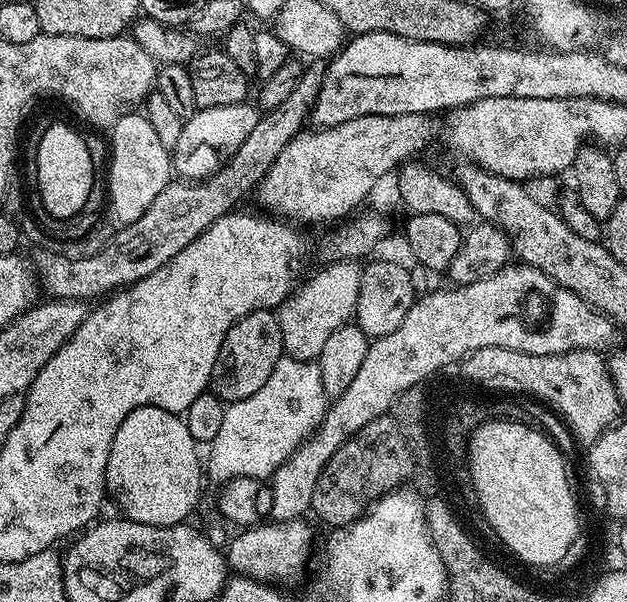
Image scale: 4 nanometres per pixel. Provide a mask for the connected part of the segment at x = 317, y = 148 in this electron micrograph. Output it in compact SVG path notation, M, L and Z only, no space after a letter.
M430 113L366 115L329 129L316 127L311 131L313 133L302 131L282 147L282 155L274 159L274 167L266 171L254 193L269 214L292 223L339 222L359 210L359 205L388 172L391 174L409 159L420 155L416 153L431 143L432 136L438 133L438 121Z

